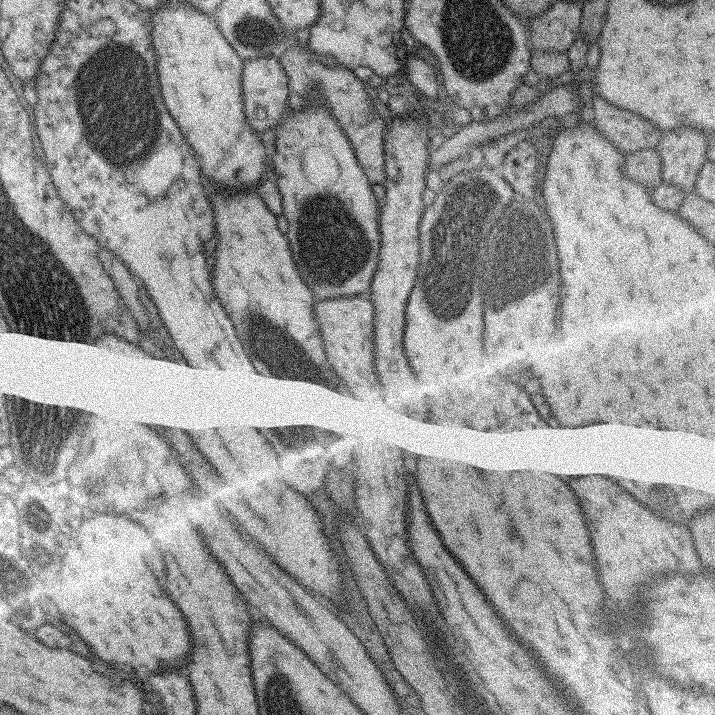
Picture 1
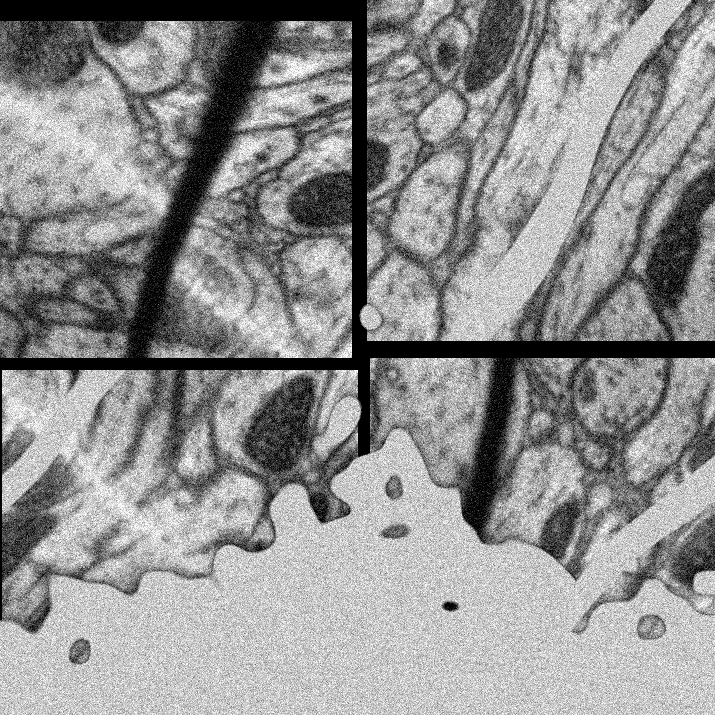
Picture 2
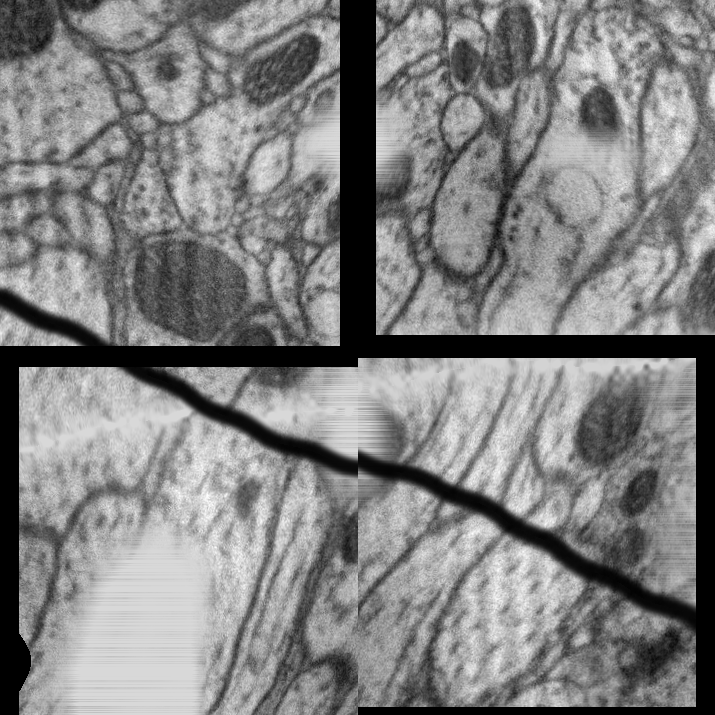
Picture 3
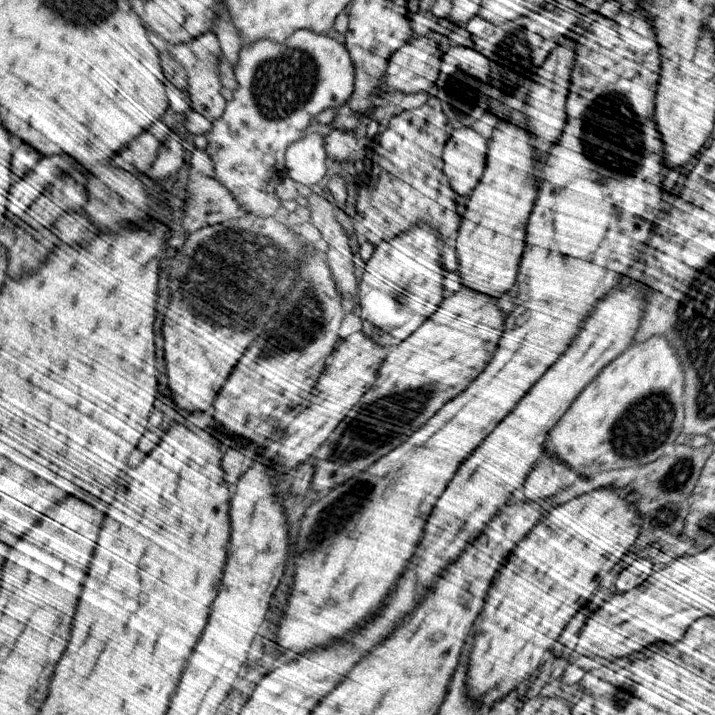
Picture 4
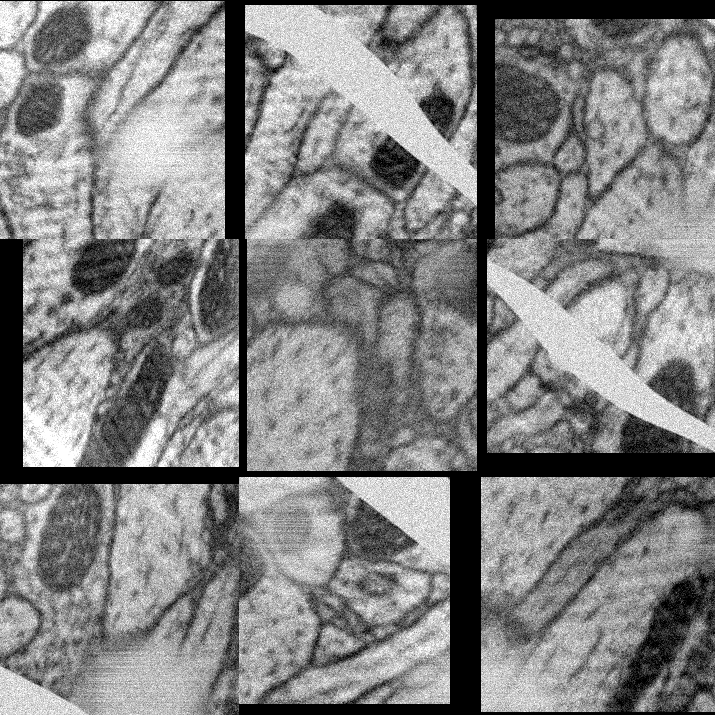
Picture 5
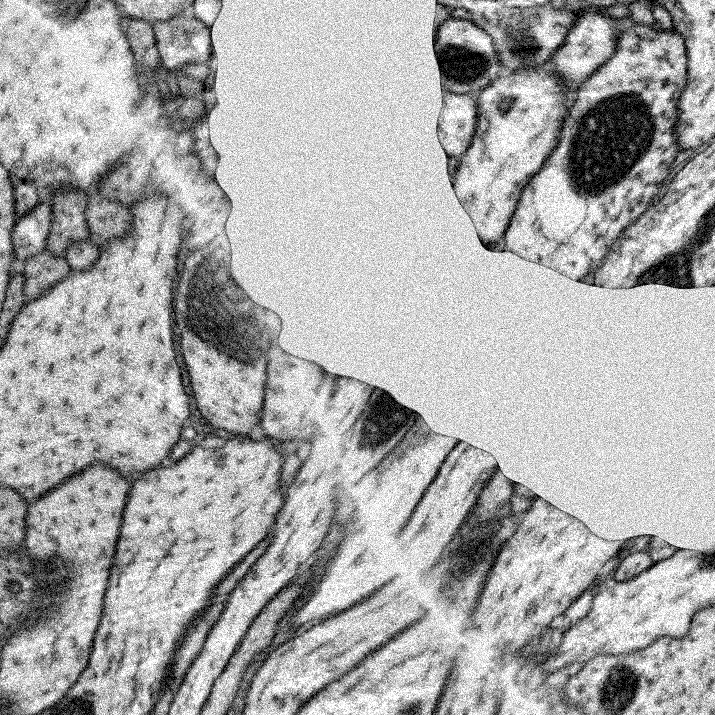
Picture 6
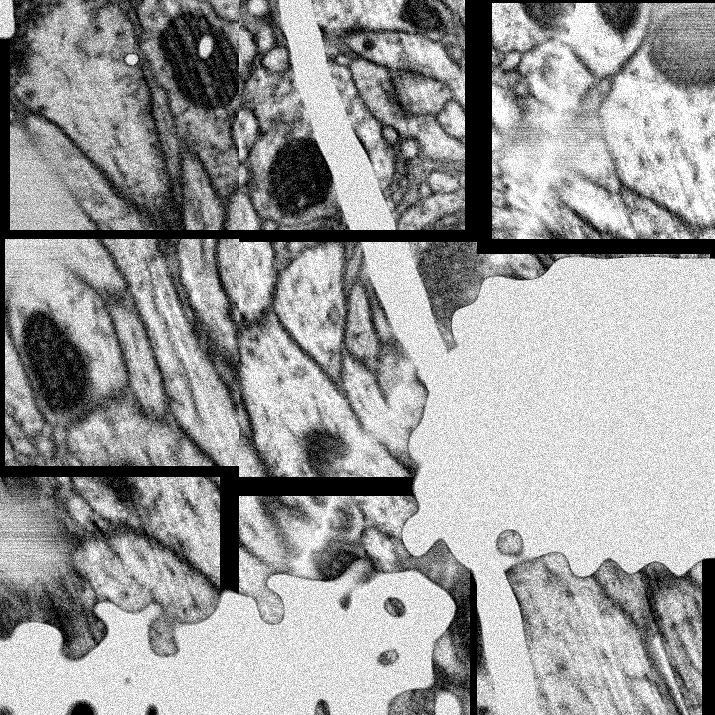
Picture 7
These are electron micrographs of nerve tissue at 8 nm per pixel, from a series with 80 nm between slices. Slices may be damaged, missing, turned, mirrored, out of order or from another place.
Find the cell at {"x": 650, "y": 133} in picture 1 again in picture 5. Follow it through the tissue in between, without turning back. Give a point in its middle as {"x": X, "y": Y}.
{"x": 337, "y": 645}

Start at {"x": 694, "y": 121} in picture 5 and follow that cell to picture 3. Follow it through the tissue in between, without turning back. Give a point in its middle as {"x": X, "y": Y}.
{"x": 466, "y": 211}

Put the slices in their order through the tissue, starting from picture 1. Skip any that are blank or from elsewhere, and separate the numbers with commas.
1, 6, 4, 3, 2, 7, 5

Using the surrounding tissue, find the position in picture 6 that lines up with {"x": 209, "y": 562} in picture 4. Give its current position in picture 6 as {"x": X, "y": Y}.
{"x": 231, "y": 558}

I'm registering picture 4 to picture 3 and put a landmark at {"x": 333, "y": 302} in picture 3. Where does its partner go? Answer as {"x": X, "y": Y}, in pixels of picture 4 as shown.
{"x": 389, "y": 304}

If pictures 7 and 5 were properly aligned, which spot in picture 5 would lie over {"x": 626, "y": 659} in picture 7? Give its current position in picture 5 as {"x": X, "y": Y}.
{"x": 554, "y": 648}

